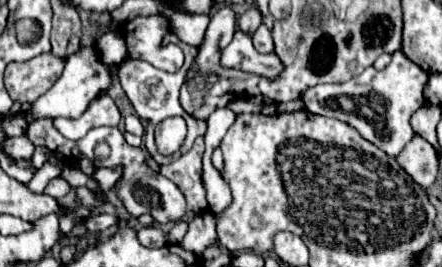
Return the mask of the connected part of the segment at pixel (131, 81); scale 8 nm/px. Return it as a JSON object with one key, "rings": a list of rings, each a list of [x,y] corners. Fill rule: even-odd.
{"rings":[[[179,40],[179,46],[181,46],[181,50],[185,52],[185,64],[183,64],[177,72],[173,72],[173,74],[171,74],[171,72],[163,72],[163,70],[155,70],[155,68],[149,68],[149,70],[136,69],[136,60],[130,58],[125,60],[117,70],[119,82],[121,82],[121,86],[123,86],[125,94],[127,94],[127,98],[131,100],[135,112],[139,114],[141,122],[145,124],[145,148],[149,150],[149,154],[153,156],[153,160],[159,162],[159,164],[175,162],[179,156],[183,156],[183,152],[187,152],[187,148],[191,148],[191,144],[193,144],[193,140],[195,140],[197,136],[205,134],[205,128],[207,128],[207,124],[205,124],[203,120],[195,120],[193,116],[185,114],[185,110],[183,110],[181,104],[179,104],[179,88],[181,88],[181,84],[183,84],[183,80],[185,80],[187,70],[191,68],[191,64],[193,64],[193,60],[195,60],[195,56],[197,56],[197,48],[195,48],[195,46],[183,44],[181,40]],[[171,116],[181,116],[181,118],[187,122],[187,138],[185,138],[185,142],[183,142],[183,146],[181,146],[181,150],[179,150],[177,154],[173,154],[173,156],[161,156],[161,154],[157,152],[157,146],[155,146],[155,140],[153,140],[153,130],[155,130],[155,126],[157,126],[161,120],[171,118]]]}

